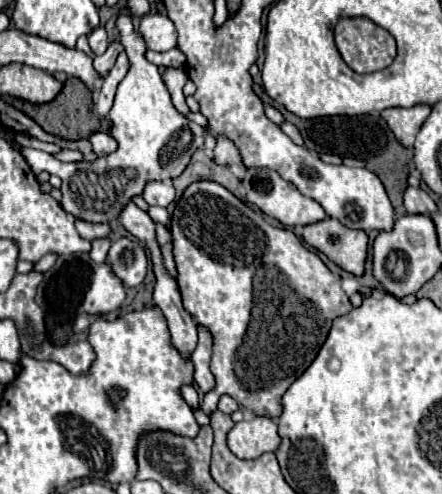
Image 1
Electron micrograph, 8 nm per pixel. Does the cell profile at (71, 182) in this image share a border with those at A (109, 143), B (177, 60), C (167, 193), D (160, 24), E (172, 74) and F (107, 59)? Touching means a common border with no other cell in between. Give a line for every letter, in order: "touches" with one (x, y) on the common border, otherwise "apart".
A: touches (115, 150)
B: touches (150, 61)
C: touches (154, 179)
D: touches (143, 37)
E: touches (170, 96)
F: touches (120, 44)

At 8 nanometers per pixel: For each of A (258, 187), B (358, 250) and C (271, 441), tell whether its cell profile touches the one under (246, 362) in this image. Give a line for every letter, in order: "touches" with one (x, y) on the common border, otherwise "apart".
A: touches (257, 209)
B: touches (305, 244)
C: touches (261, 416)

